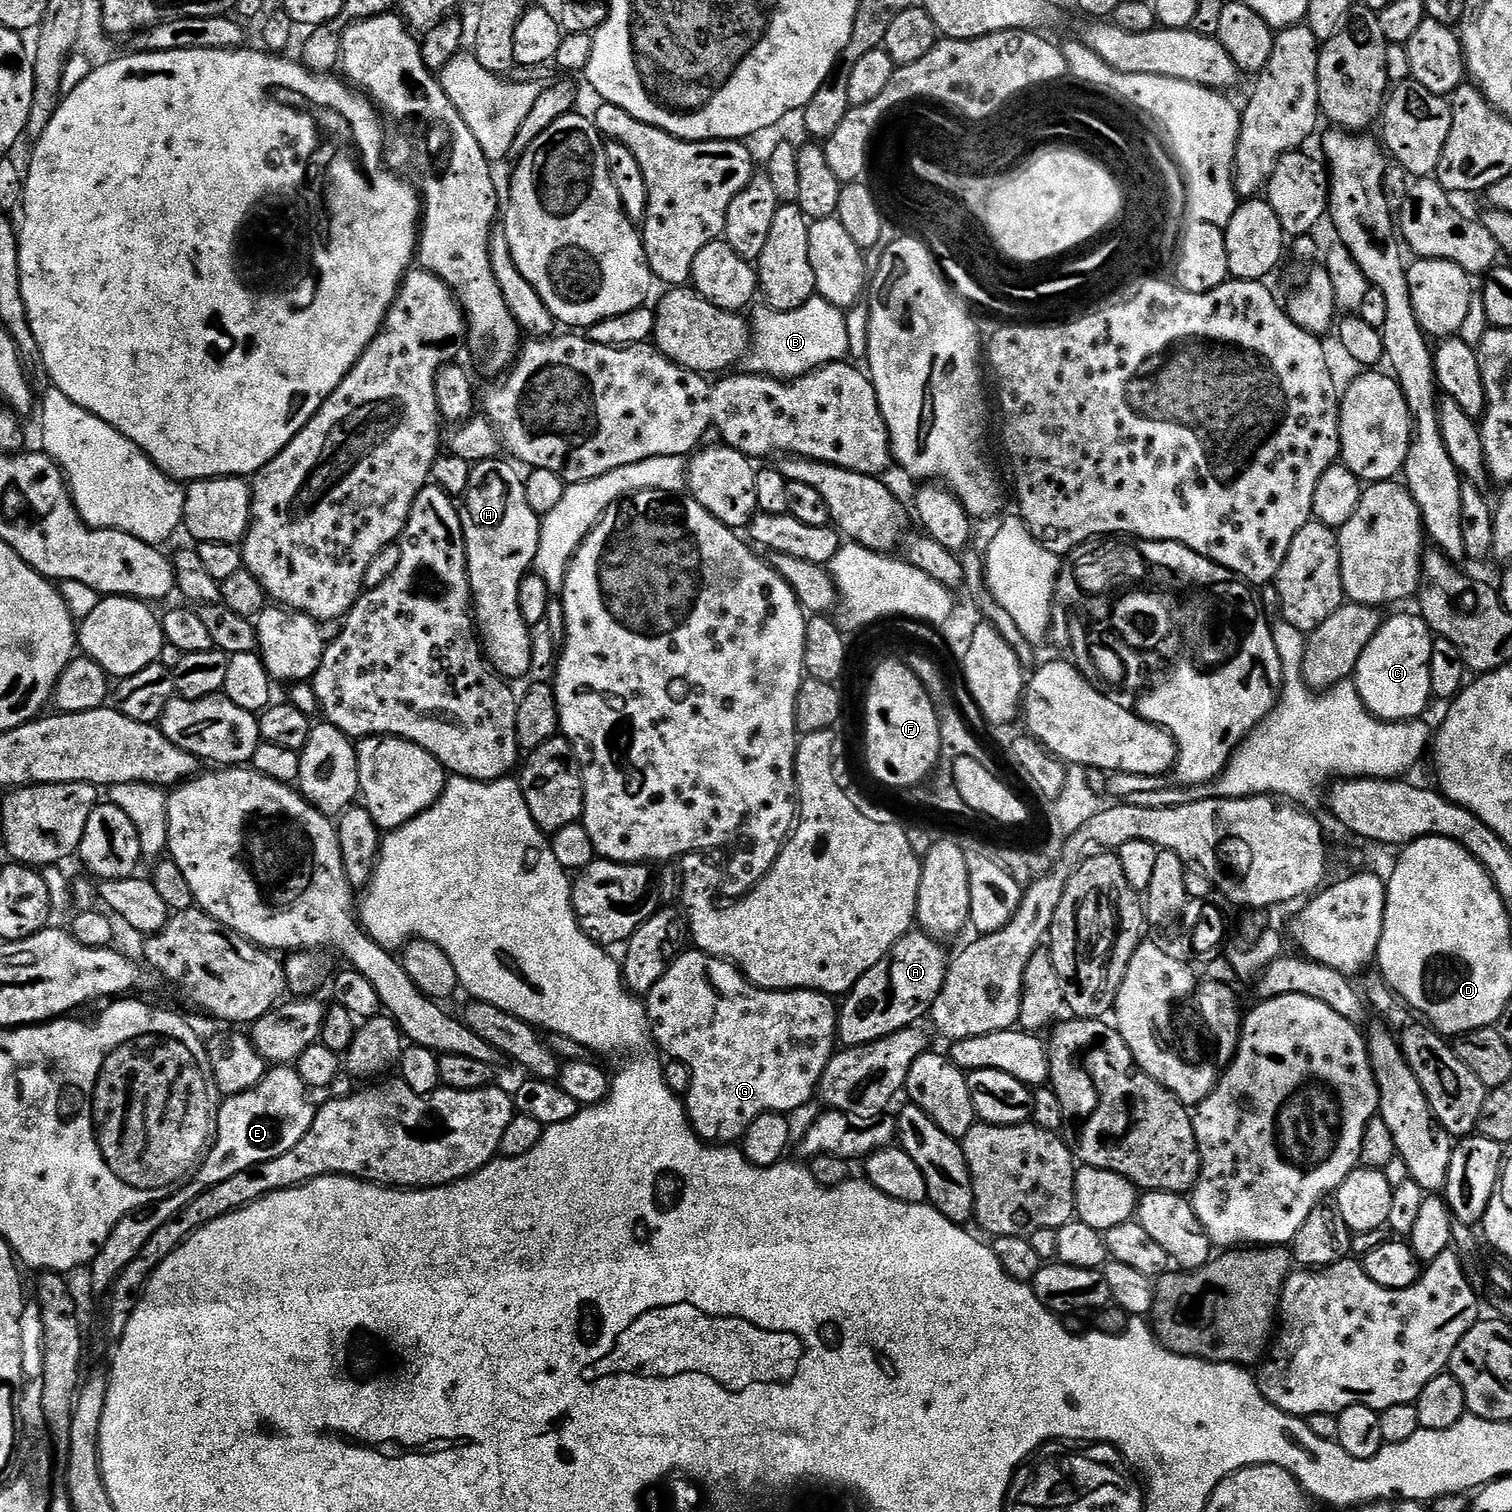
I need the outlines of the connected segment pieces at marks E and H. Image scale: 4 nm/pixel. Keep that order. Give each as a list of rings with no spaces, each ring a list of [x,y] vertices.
[[[272,1066],[265,1072],[262,1082],[254,1086],[254,1090],[227,1097],[216,1113],[214,1139],[199,1171],[175,1194],[160,1200],[155,1206],[132,1212],[122,1222],[118,1222],[106,1246],[90,1266],[93,1288],[98,1292],[104,1292],[103,1294],[109,1293],[122,1270],[142,1252],[142,1247],[150,1242],[151,1235],[170,1218],[176,1217],[190,1202],[194,1202],[199,1194],[205,1193],[235,1174],[250,1170],[250,1166],[258,1166],[258,1162],[270,1162],[270,1158],[278,1158],[278,1154],[294,1150],[294,1146],[298,1146],[298,1142],[306,1138],[306,1130],[310,1130],[316,1117],[317,1105],[312,1104],[308,1095],[310,1089],[296,1073],[295,1067]]]
[[[497,458],[481,460],[480,463],[471,465],[469,489],[462,497],[462,519],[468,555],[468,581],[472,586],[474,601],[474,619],[482,637],[484,654],[501,676],[516,682],[519,676],[527,677],[531,670],[532,634],[518,606],[518,590],[520,583],[529,575],[536,562],[541,517],[537,516],[534,510],[530,510],[530,502],[526,502],[525,477],[519,476],[516,473],[517,465],[512,464],[507,464],[504,458]]]

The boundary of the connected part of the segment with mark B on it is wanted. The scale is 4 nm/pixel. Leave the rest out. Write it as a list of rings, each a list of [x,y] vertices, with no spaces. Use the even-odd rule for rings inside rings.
[[[819,294],[798,306],[798,310],[773,312],[767,306],[761,309],[750,320],[752,342],[746,357],[749,373],[790,381],[807,372],[814,372],[825,364],[843,361],[849,355],[846,315]]]

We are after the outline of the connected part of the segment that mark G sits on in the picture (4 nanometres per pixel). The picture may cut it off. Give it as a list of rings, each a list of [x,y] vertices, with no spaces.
[[[699,950],[688,951],[681,951],[670,966],[670,970],[666,970],[666,974],[662,974],[662,978],[658,978],[658,982],[646,993],[650,1036],[653,1041],[656,1039],[657,1046],[666,1055],[681,1060],[692,1071],[692,1085],[688,1088],[688,1096],[686,1095],[686,1107],[688,1109],[688,1119],[691,1120],[692,1129],[697,1136],[713,1146],[732,1146],[745,1136],[747,1128],[759,1115],[764,1115],[767,1112],[792,1114],[795,1108],[810,1103],[812,1096],[814,1100],[822,1074],[834,1058],[834,1049],[838,1044],[838,1008],[823,992],[760,988],[757,984],[751,984],[747,976],[735,964],[731,964],[729,960],[720,960],[716,956],[711,956]]]

